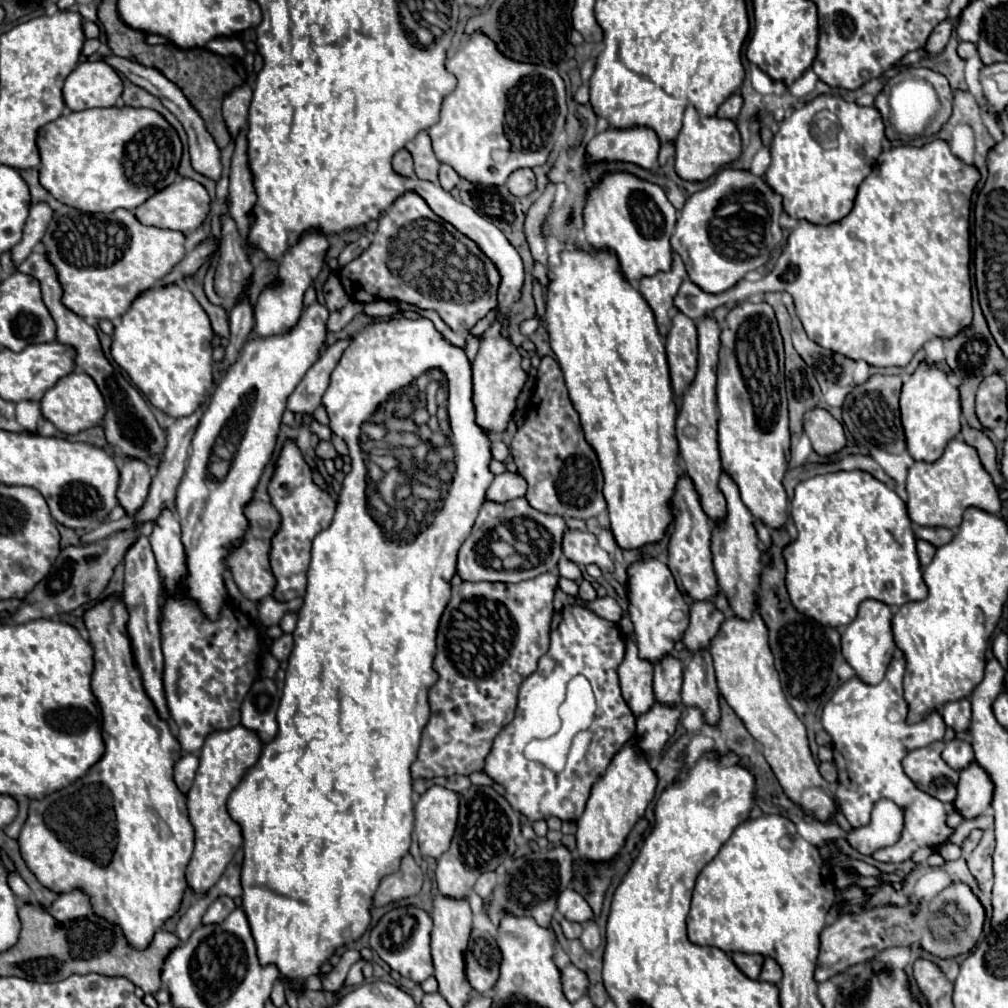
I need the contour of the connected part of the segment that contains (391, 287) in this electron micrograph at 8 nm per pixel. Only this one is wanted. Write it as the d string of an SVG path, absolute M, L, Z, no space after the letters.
M413 191L401 195L379 217L379 229L375 231L369 249L365 249L357 259L345 265L339 271L339 279L345 293L357 303L397 299L419 309L433 309L457 333L469 331L479 319L483 319L491 309L497 307L497 289L501 285L501 275L495 263L479 249L479 245L467 235L459 233L451 223L437 217L429 209L429 205Z

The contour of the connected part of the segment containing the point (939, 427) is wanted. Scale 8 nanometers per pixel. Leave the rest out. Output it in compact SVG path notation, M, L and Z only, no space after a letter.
M923 365L903 381L901 389L901 425L905 431L905 445L909 455L915 461L935 463L945 445L959 433L961 429L961 403L959 391L947 381L947 377L939 369L925 369Z

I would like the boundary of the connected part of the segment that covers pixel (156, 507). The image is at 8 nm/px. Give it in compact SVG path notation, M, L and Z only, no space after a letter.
M201 405L193 415L187 415L187 417L179 417L175 419L169 429L167 429L167 439L169 439L169 447L165 451L165 463L161 463L161 467L157 469L157 475L151 483L151 491L149 491L149 497L147 497L147 503L145 507L135 515L139 521L155 521L163 509L171 509L175 511L175 495L177 495L177 487L181 483L181 477L183 477L183 471L185 471L185 461L189 457L189 447L191 447L191 439L195 435L195 429L197 429L197 423L201 421L201 415L205 413L205 407L207 405Z

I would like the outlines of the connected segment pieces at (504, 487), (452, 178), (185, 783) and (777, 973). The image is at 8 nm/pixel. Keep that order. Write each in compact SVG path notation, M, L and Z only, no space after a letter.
M501 473L493 479L491 487L487 489L487 501L493 501L493 503L507 503L507 501L513 501L521 495L525 495L527 491L527 483L521 475L517 473Z
M441 165L441 169L439 169L439 183L441 183L441 187L445 191L451 191L459 181L461 181L461 177L453 171L453 167Z
M185 755L181 757L177 763L175 763L175 783L177 787L187 793L189 787L193 785L193 779L195 779L195 771L199 767L199 757L195 755Z
M767 957L767 959L765 959L765 965L763 965L763 969L761 969L759 979L761 979L761 981L769 981L769 983L773 983L773 985L779 985L779 983L781 983L781 967L779 967L771 957Z

